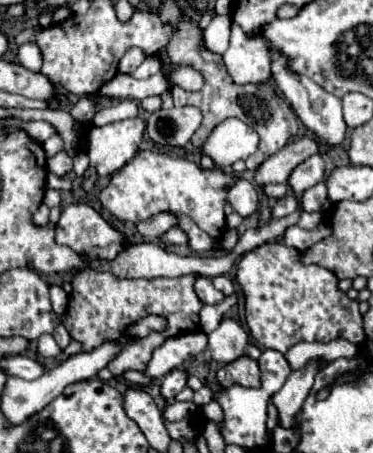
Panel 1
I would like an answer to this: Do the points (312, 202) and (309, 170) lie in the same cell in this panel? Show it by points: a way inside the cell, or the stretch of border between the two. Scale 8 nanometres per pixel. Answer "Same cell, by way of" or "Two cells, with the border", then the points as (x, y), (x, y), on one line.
Two cells, with the border (299, 196), (303, 195), (303, 192), (311, 188), (311, 186), (315, 186), (317, 182), (325, 181)

